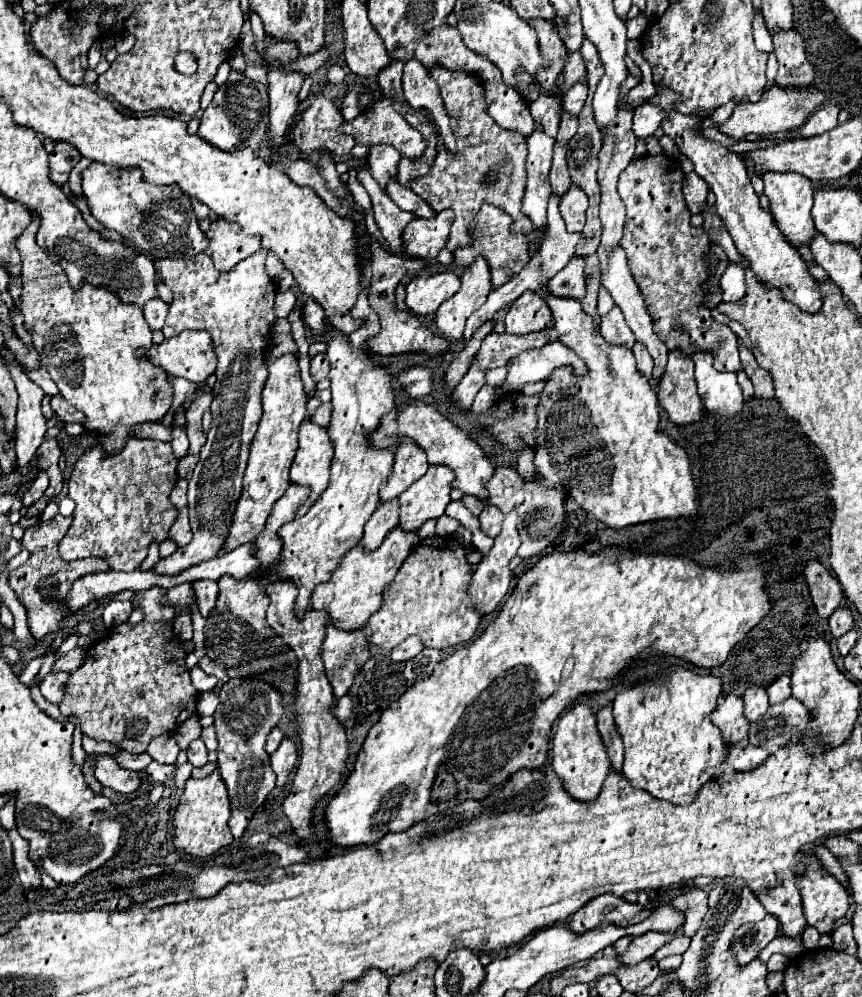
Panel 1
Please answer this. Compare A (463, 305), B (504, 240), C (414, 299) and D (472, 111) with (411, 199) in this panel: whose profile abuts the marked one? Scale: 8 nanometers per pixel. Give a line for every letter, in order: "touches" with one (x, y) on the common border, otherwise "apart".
A: apart
B: apart
C: apart
D: touches (423, 199)

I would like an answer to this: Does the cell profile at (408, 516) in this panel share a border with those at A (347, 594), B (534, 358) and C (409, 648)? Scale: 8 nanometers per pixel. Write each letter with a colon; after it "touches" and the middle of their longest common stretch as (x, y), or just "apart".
A: touches (405, 532)
B: apart
C: apart

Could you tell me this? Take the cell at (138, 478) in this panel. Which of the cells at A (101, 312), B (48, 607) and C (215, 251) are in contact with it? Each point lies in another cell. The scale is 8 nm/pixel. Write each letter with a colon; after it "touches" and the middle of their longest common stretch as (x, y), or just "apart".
A: touches (116, 453)
B: touches (78, 559)
C: apart

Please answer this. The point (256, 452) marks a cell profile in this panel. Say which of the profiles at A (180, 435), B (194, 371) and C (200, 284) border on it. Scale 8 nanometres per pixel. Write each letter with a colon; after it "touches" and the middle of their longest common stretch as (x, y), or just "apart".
A: apart
B: apart
C: touches (247, 458)

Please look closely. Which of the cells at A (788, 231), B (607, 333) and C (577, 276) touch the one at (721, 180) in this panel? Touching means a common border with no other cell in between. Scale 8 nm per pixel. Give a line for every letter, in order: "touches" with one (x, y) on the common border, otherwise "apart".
A: touches (781, 232)
B: apart
C: apart

